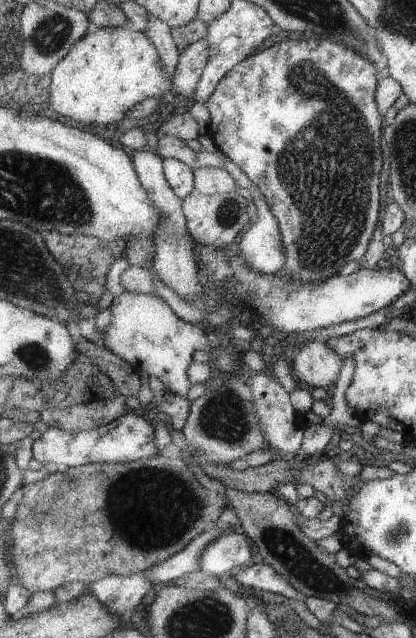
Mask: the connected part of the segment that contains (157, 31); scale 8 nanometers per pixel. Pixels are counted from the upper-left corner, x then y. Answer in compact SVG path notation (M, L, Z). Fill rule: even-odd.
M151 16L150 25L146 27L144 33L157 46L158 53L162 57L162 63L164 63L164 69L168 73L174 73L177 70L181 53L172 35L171 25L158 19L158 17Z

